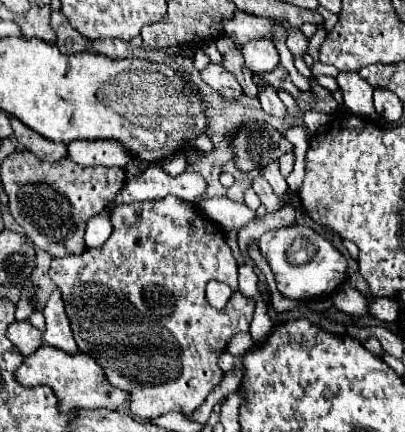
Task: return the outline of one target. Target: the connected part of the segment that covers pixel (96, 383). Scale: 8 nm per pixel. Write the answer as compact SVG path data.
M42 344L32 356L24 358L22 366L16 370L16 380L22 386L48 384L56 392L62 412L72 408L118 410L124 402L128 402L128 392L108 384L108 380L104 380L104 372L100 372L100 366L92 358L84 356L82 352L68 356L68 352L60 352L60 348L52 348L50 344Z

